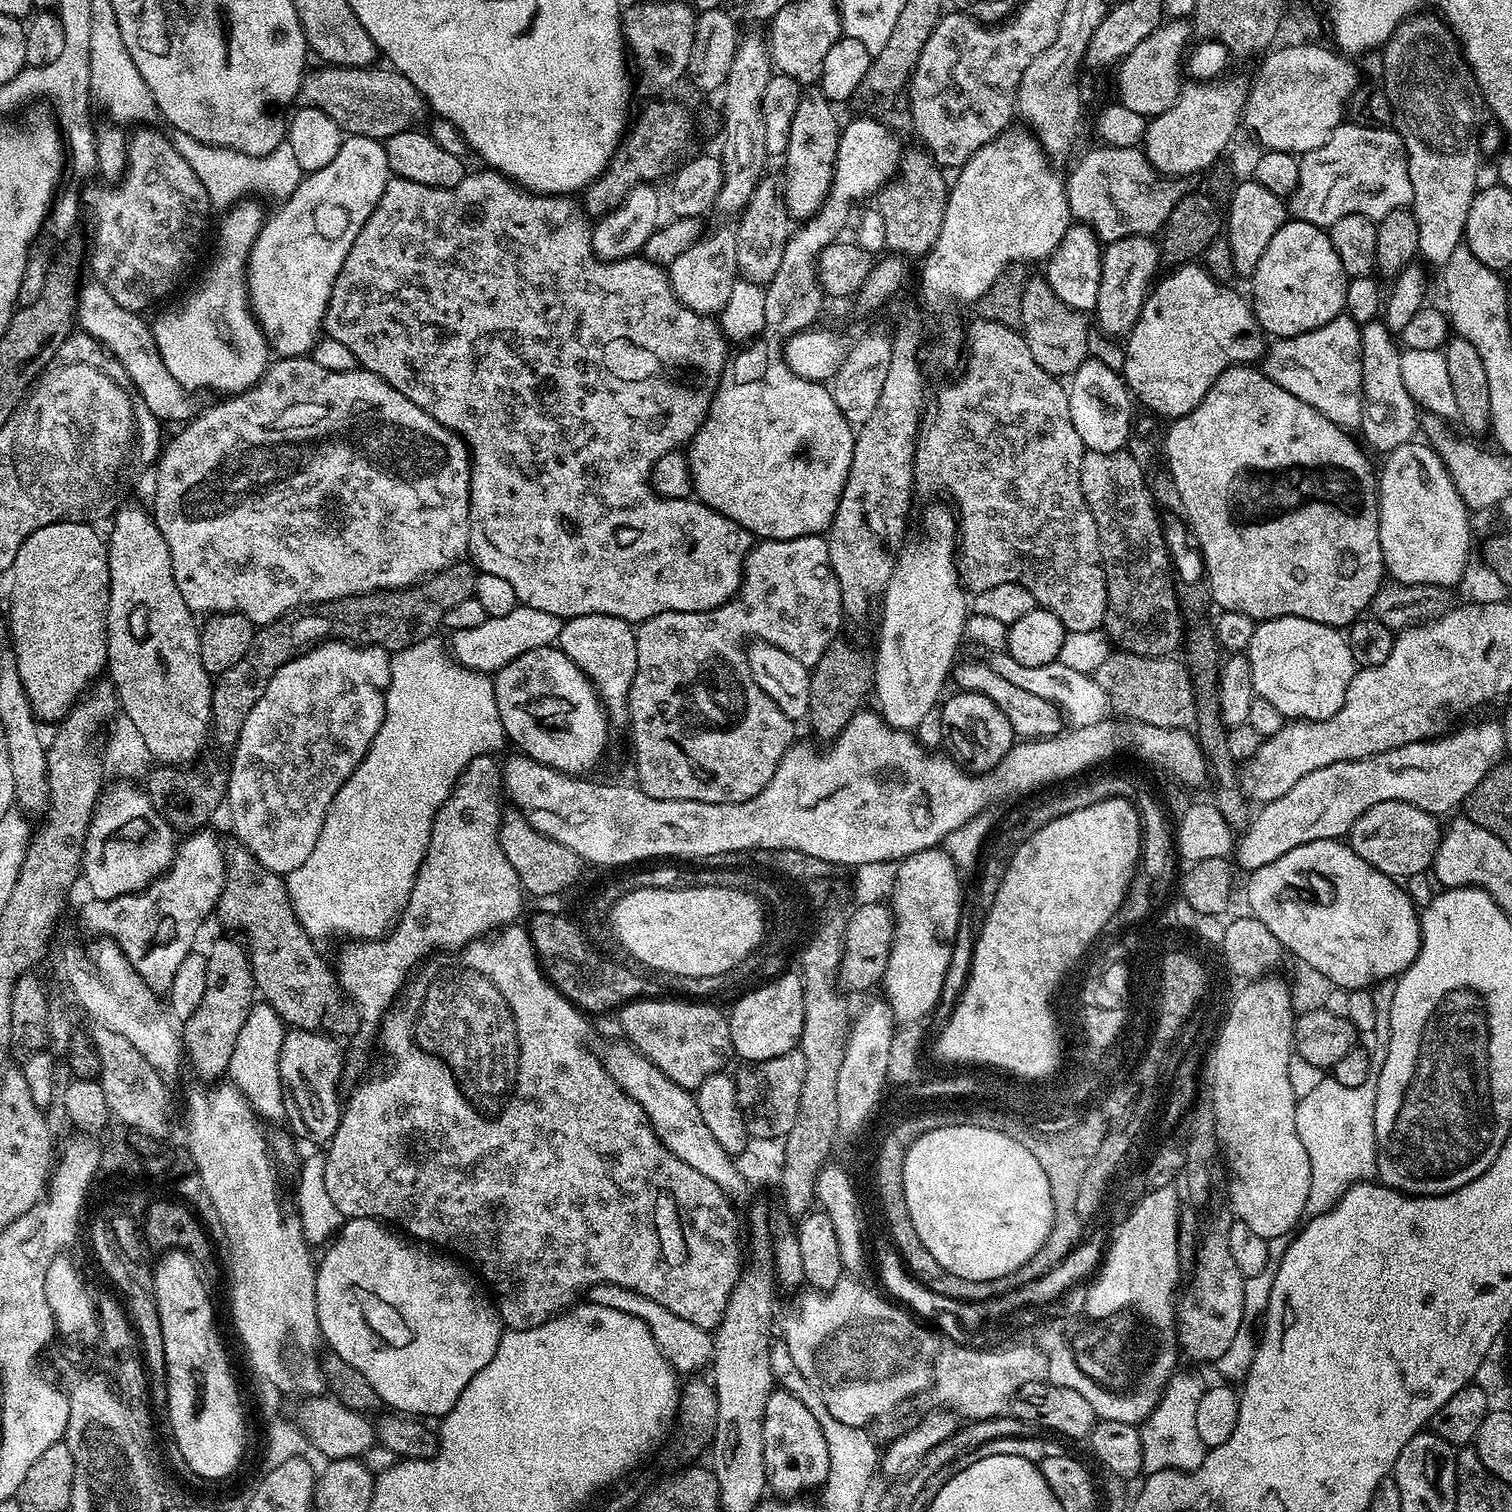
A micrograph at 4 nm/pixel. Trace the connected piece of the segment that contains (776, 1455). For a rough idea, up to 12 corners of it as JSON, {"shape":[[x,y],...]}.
{"shape":[[792,1393],[766,1402],[764,1461],[780,1498],[831,1470],[821,1426]]}

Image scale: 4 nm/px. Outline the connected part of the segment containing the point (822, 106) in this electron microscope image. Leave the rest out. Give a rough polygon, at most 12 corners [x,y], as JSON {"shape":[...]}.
{"shape":[[805,91],[782,157],[793,221],[831,190],[842,129],[834,104]]}

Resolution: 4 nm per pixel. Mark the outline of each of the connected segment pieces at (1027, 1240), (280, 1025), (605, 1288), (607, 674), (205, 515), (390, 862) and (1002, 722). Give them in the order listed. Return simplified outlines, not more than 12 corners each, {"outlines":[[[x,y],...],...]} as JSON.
{"outlines":[[[976,1125],[905,1154],[948,1274],[1010,1274],[1052,1229],[1034,1154]],[[253,1003],[227,1075],[265,1121],[285,1119],[284,1021]],[[614,1283],[588,1288],[589,1303],[647,1324],[680,1374],[711,1363],[715,1339],[653,1299]],[[564,620],[559,648],[587,674],[611,719],[628,715],[638,666],[633,625]],[[276,358],[154,465],[193,614],[463,561],[464,439]],[[436,636],[286,883],[317,942],[395,925],[434,818],[506,737]],[[957,691],[940,708],[961,768],[987,774],[1012,749],[1006,714]]]}

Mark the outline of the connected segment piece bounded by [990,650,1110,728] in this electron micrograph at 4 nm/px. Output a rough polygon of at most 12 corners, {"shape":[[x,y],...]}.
{"shape":[[991,653],[1006,682],[1058,705],[1073,728],[1109,719],[1108,696],[1089,673],[1059,660],[1022,666]]}

